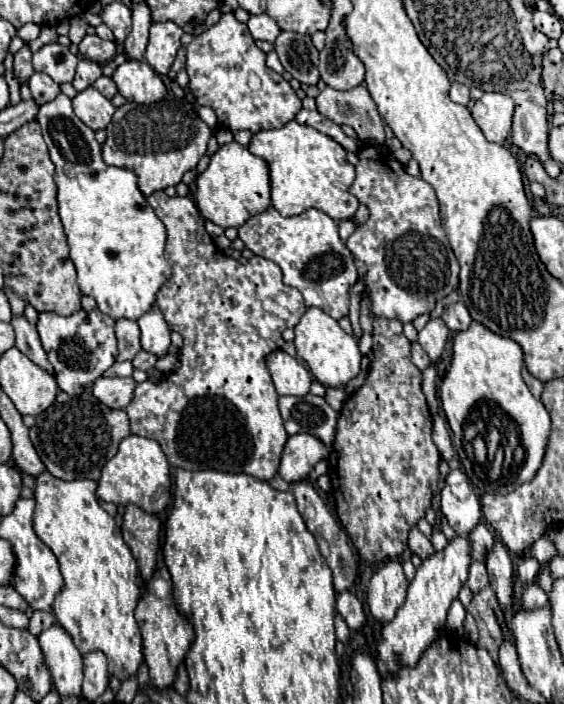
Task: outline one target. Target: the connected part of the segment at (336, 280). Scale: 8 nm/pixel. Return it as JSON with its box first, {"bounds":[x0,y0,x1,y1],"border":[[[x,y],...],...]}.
{"bounds":[238,207,358,319],"border":[[[274,207],[252,215],[240,229],[238,237],[254,255],[274,261],[284,273],[284,285],[296,287],[306,307],[320,307],[334,319],[348,315],[350,289],[358,281],[358,269],[346,243],[338,235],[338,225],[326,213],[308,209],[296,217],[282,217]]]}

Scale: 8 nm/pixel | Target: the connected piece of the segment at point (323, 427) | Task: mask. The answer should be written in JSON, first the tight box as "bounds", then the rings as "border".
{"bounds":[280,395,338,447],"border":[[[304,395],[304,397],[280,397],[280,413],[288,435],[310,433],[322,439],[328,447],[334,443],[338,413],[324,401],[324,397]]]}

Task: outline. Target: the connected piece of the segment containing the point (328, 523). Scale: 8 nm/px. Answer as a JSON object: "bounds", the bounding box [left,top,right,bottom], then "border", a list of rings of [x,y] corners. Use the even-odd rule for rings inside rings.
{"bounds":[292,481,356,593],"border":[[[298,481],[292,485],[292,493],[296,497],[296,503],[298,503],[298,511],[302,513],[304,517],[304,523],[308,527],[308,531],[314,535],[318,547],[320,547],[320,553],[326,557],[332,573],[334,573],[334,589],[340,593],[340,591],[346,591],[354,579],[356,579],[356,559],[354,559],[354,553],[352,553],[352,547],[350,547],[350,541],[348,541],[348,535],[342,531],[340,523],[336,521],[336,517],[330,513],[328,505],[322,501],[322,497],[318,495],[318,491],[310,485],[310,481]]]}

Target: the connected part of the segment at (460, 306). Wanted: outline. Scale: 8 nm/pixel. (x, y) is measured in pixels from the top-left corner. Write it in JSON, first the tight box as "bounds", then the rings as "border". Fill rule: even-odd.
{"bounds":[442,301,472,331],"border":[[[456,301],[456,303],[450,303],[444,307],[444,313],[442,313],[442,321],[448,325],[450,331],[460,331],[460,329],[466,329],[472,321],[466,305],[462,301]]]}

